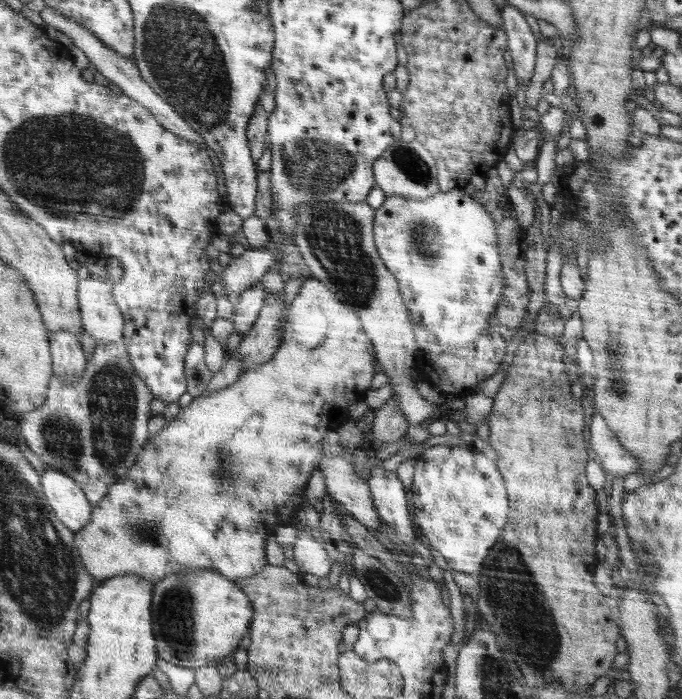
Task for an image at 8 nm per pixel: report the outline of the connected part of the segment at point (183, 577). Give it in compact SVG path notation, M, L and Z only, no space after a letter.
M208 569L178 571L159 580L153 585L152 606L154 628L158 628L158 656L190 669L214 665L216 660L232 654L244 634L250 632L254 616L249 595L236 581Z

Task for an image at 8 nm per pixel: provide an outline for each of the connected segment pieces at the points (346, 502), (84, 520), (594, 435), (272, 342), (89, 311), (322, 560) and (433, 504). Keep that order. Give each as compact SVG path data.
M340 455L323 456L322 466L318 471L324 476L326 493L345 506L360 524L376 534L380 527L380 516L370 499L369 484L356 475L352 464Z
M48 467L42 475L42 482L50 506L66 526L74 532L89 526L95 506L73 476Z
M598 414L592 417L590 446L592 454L608 477L625 478L640 468L640 460L621 446L615 434L608 428L607 422Z
M268 294L250 332L240 341L237 349L229 351L228 357L239 356L243 360L241 373L268 362L281 346L283 299L284 294Z
M83 274L80 299L86 331L97 342L108 344L123 338L124 317L112 296L113 284Z
M298 530L296 542L292 545L294 562L300 571L314 574L319 579L330 572L329 554L322 548L320 542L306 531Z
M447 445L429 447L421 454L420 460L416 460L415 462L413 483L410 488L414 500L415 521L418 523L418 526L420 526L420 530L423 532L425 538L430 542L430 546L432 546L434 550L438 550L438 552L447 559L446 564L448 564L451 569L465 572L473 576L478 575L481 568L484 566L485 559L488 558L489 551L498 543L502 528L504 528L506 522L508 522L508 511L510 507L504 477L492 460L488 460L488 462L484 462L484 460L486 460L486 456L482 456L482 454L476 452L476 450L456 450L456 447L452 448Z

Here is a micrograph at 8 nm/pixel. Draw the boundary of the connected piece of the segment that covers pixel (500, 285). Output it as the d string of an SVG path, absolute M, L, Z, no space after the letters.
M472 188L438 192L425 200L390 197L376 210L373 236L377 252L385 266L400 282L402 296L409 310L409 320L426 326L438 339L443 349L461 349L470 346L480 332L486 332L490 314L500 306L506 288L497 222L481 202L474 198Z

